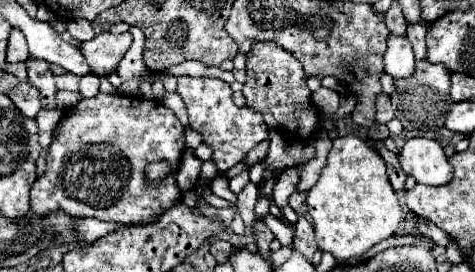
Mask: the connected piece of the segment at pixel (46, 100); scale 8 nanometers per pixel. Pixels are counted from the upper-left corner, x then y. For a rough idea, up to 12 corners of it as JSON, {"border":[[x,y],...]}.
{"border":[[27,58],[27,76],[47,110],[57,106],[55,76],[45,60]]}

